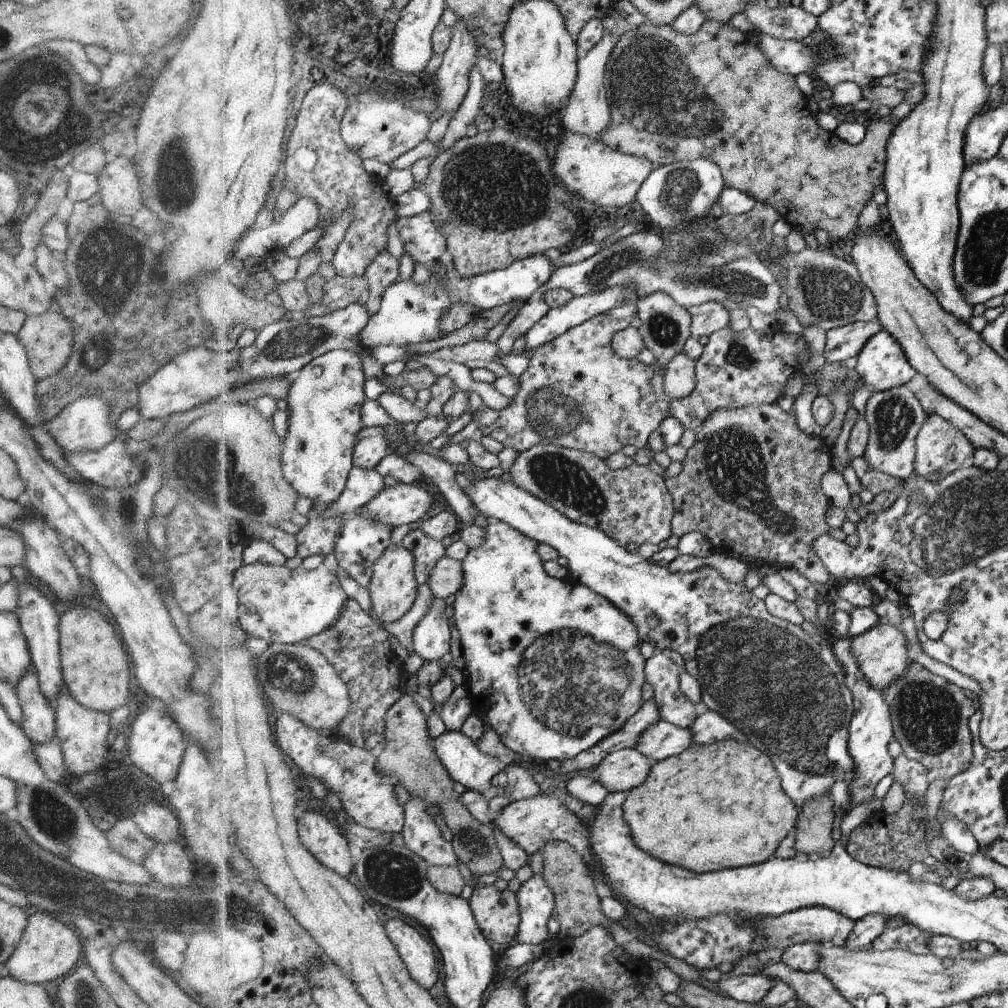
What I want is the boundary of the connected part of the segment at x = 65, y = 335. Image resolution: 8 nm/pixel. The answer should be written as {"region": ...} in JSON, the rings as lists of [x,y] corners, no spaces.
{"region":[[[48,310],[37,317],[27,316],[16,336],[26,349],[30,372],[36,382],[44,380],[48,376],[52,377],[62,370],[74,349],[73,326],[65,313],[57,314]]]}

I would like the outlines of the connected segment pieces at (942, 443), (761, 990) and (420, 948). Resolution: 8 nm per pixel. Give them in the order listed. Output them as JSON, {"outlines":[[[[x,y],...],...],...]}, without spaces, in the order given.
{"outlines":[[[[934,413],[924,419],[915,438],[914,475],[930,482],[945,479],[957,471],[964,460],[974,456],[974,446],[968,442],[969,437],[943,416]]],[[[758,973],[757,975],[742,975],[740,977],[726,976],[716,983],[725,993],[724,996],[758,1004],[768,994],[768,990],[778,984],[778,981],[764,973]]],[[[402,918],[389,919],[386,926],[413,977],[423,987],[432,990],[440,980],[440,960],[436,956],[434,943],[424,932]]]]}

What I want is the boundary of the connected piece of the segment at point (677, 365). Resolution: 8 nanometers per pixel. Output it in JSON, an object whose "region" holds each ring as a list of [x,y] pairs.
{"region":[[[678,353],[665,368],[664,385],[671,400],[688,396],[695,387],[695,360]]]}

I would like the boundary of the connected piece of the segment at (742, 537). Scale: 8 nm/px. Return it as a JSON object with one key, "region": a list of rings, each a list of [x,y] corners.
{"region":[[[778,404],[765,405],[754,407],[746,405],[743,407],[728,407],[714,411],[705,422],[696,430],[693,445],[687,450],[686,458],[681,462],[682,471],[676,478],[669,478],[666,481],[666,486],[673,500],[675,512],[672,518],[672,532],[679,537],[689,532],[699,532],[703,534],[710,542],[713,554],[706,557],[691,557],[688,555],[678,555],[672,562],[667,564],[668,570],[671,573],[689,573],[698,568],[709,566],[718,572],[720,576],[728,583],[735,583],[744,586],[747,583],[747,575],[751,565],[743,560],[735,558],[735,554],[742,552],[741,556],[747,558],[754,563],[767,563],[768,565],[782,564],[788,568],[795,568],[806,580],[809,580],[813,585],[826,584],[829,578],[829,573],[819,557],[814,552],[812,544],[814,540],[822,534],[828,532],[828,524],[826,524],[826,512],[828,512],[828,497],[824,496],[824,491],[821,487],[822,475],[830,468],[830,445],[824,442],[822,437],[805,435],[797,425],[795,412],[793,408],[788,414],[782,410]]]}

